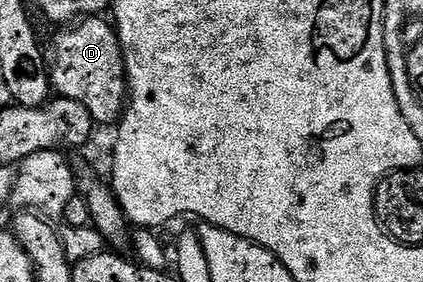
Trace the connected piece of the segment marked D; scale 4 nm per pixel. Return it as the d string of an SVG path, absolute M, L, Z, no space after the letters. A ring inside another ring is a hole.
M105 17L83 18L69 28L62 28L54 38L50 80L61 97L76 100L88 108L99 127L113 127L121 119L128 101L126 57L118 43L118 32Z

